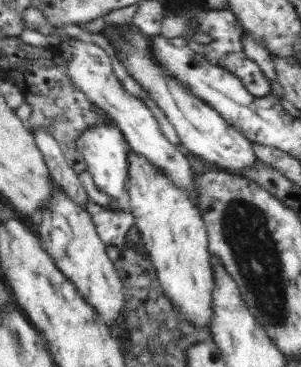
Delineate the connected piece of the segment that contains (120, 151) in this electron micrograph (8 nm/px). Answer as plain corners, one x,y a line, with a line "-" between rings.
93,105
92,111
95,114
103,112
103,121
97,121
76,139
78,152
82,155
83,162
87,165
87,171
93,177
97,188
108,197
111,197
113,201
117,201
121,209
128,210
130,200
128,189
125,187
128,182
128,141
124,138
123,132
118,128
118,125
115,122
108,121
105,111
101,111
95,105

